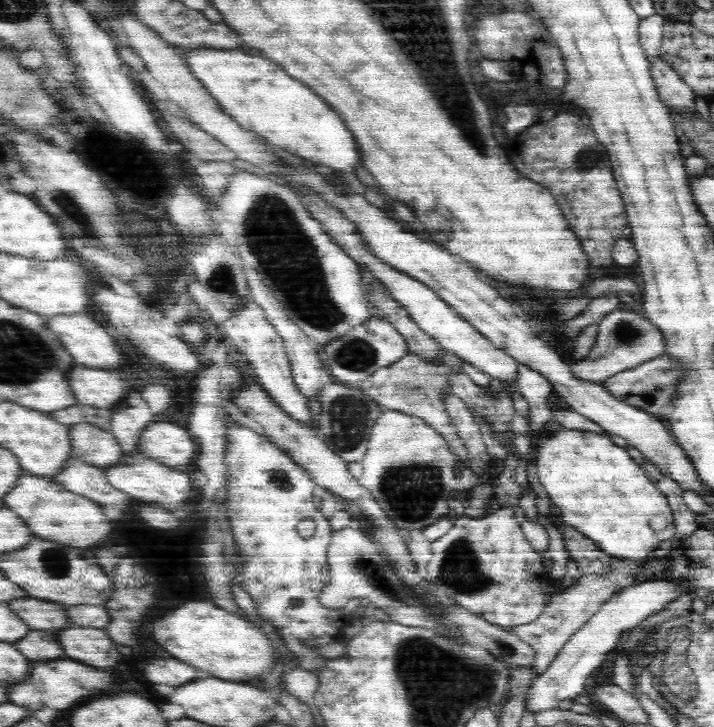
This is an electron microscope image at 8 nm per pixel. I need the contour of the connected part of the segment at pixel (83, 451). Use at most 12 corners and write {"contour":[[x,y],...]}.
{"contour":[[71,428],[74,460],[104,469],[126,464],[108,430]]}

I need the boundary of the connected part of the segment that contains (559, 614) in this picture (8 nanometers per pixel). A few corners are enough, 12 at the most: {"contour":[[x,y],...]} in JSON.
{"contour":[[635,565],[557,585],[534,620],[507,628],[542,675],[578,628],[637,582]]}

